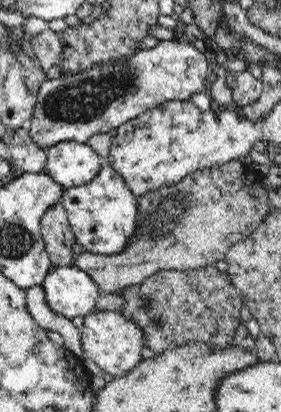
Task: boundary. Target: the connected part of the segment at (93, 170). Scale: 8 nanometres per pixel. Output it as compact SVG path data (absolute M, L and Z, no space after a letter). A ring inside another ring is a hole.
M70 140L46 150L46 170L65 190L90 182L100 173L105 159L92 146Z

